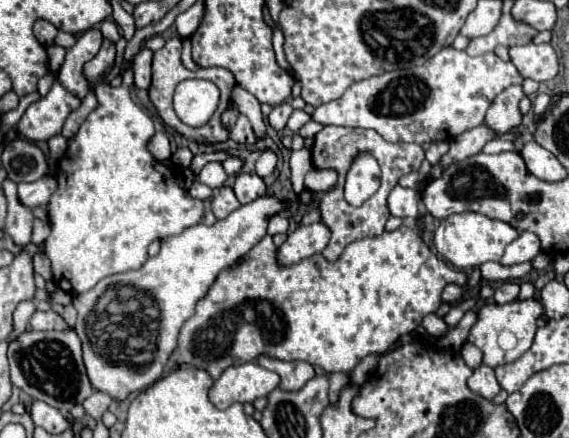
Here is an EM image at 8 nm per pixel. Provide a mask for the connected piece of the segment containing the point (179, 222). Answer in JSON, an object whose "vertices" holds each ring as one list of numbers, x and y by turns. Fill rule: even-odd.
{"vertices":[[97,83,95,95,99,105,87,115,79,133,69,141,67,153,57,163,57,191,49,201,51,235,45,241,45,255,51,251,51,269,55,283,71,293,83,293,95,287,103,277,137,269,147,261,147,247,155,239,179,235,187,227,201,223,203,201,181,195,175,171,161,165,149,151,147,141,155,133,153,121,131,101,127,87,111,87]]}

